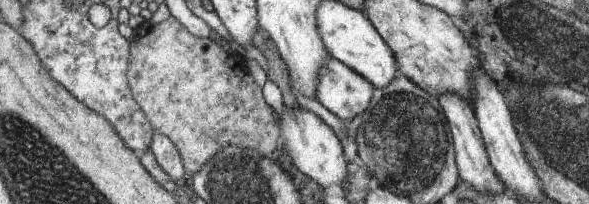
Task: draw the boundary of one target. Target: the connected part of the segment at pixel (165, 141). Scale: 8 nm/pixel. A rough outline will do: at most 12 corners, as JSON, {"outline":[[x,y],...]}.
{"outline":[[157,133],[150,149],[171,180],[181,184],[187,172],[176,143]]}

